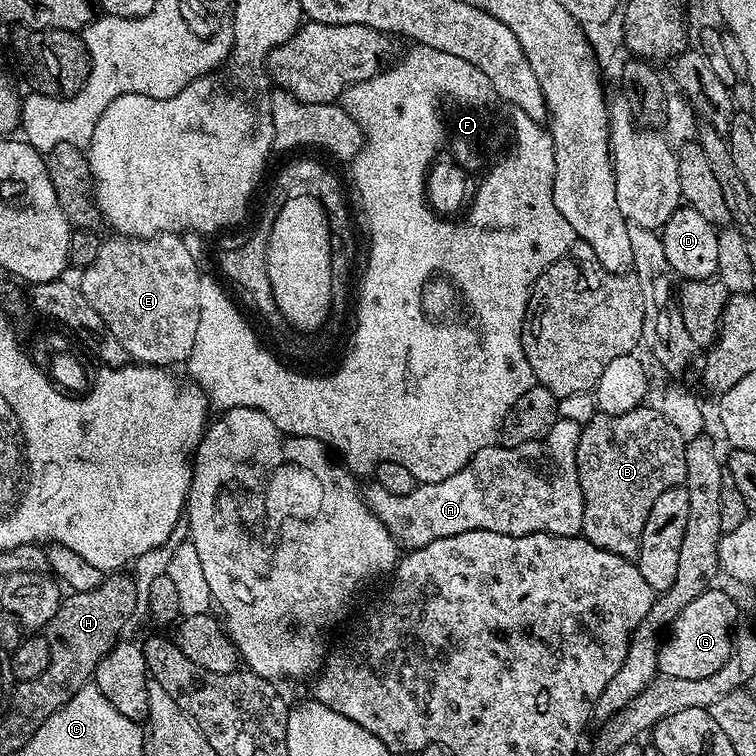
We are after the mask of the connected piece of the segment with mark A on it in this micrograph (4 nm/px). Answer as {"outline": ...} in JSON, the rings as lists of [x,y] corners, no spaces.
{"outline":[[[563,418],[557,420],[540,440],[522,446],[493,446],[478,450],[458,474],[442,482],[420,484],[404,497],[390,494],[378,483],[363,489],[368,509],[390,530],[397,545],[421,548],[450,534],[466,530],[490,530],[511,536],[545,532],[551,536],[579,536],[582,526],[582,486],[578,482],[576,451],[582,425]]]}

